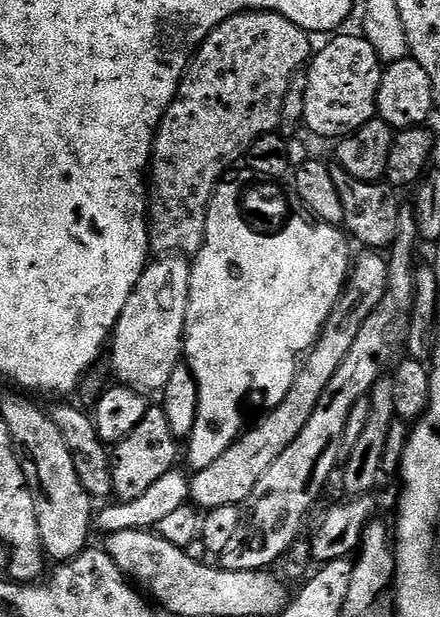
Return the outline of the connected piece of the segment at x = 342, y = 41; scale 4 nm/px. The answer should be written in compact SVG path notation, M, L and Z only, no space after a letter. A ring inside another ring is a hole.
M342 35L327 39L330 41L319 52L317 49L313 53L305 73L304 124L318 136L350 136L375 119L378 111L378 91L384 65L365 36Z

